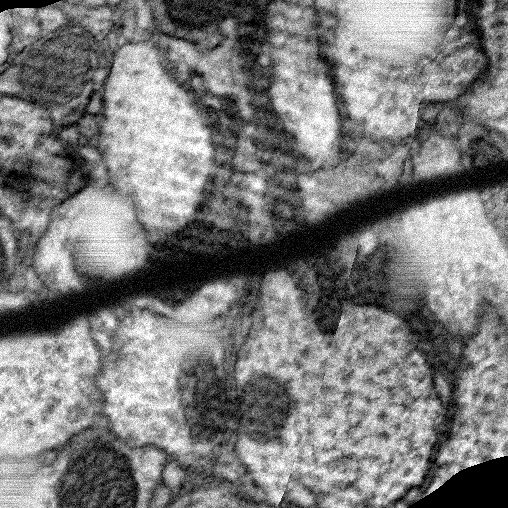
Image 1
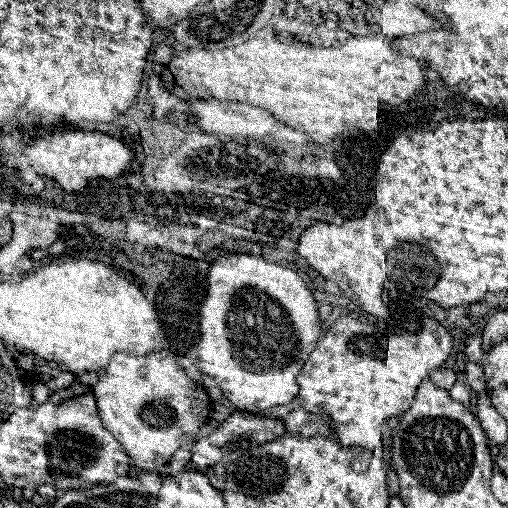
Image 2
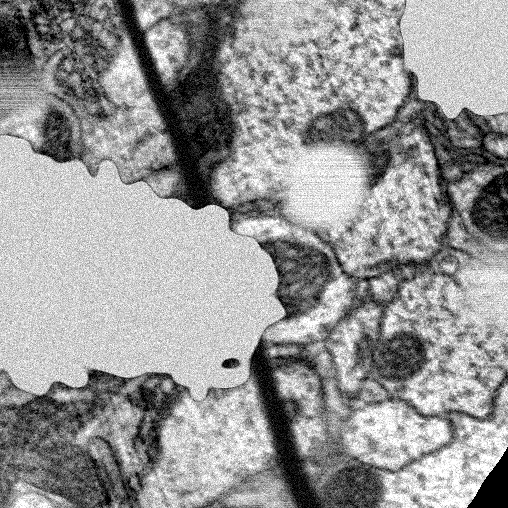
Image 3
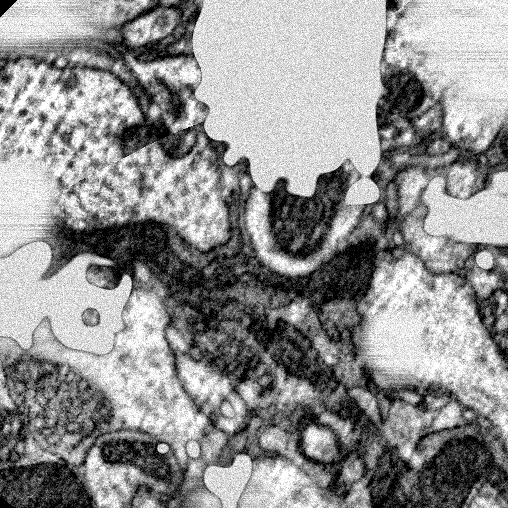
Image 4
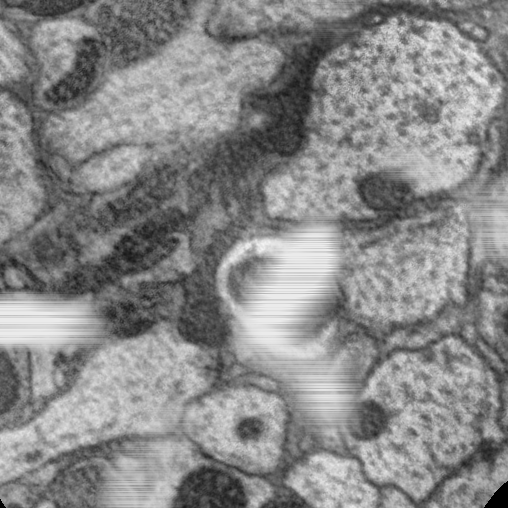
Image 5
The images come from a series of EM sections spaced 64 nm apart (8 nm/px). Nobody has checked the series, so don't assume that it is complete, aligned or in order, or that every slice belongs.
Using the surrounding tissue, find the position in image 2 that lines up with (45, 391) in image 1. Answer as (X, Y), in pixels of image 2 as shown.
(337, 501)

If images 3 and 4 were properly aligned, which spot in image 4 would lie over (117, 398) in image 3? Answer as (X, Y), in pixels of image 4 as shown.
(383, 421)

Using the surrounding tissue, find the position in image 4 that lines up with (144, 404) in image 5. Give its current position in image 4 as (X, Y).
(443, 312)

